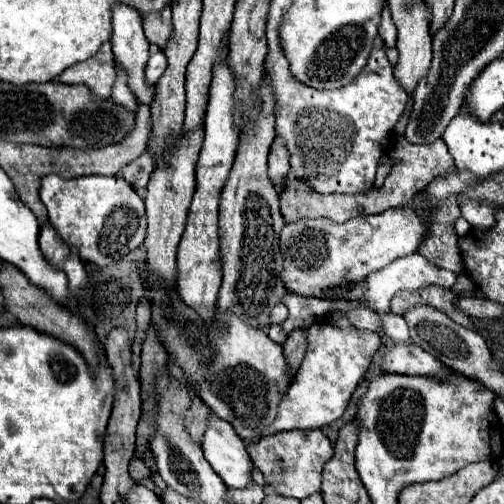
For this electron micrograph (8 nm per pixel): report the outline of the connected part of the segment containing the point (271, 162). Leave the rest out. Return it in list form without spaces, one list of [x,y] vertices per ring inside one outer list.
[[[276,137],[270,147],[270,155],[268,155],[268,175],[276,187],[280,187],[280,183],[284,183],[288,169],[290,169],[288,149],[284,147],[284,139]]]

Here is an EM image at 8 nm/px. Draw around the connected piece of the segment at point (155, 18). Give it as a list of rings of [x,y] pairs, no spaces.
[[[167,5],[162,13],[150,13],[144,17],[144,35],[150,43],[156,43],[158,47],[164,47],[164,43],[170,39],[172,35],[172,10]]]

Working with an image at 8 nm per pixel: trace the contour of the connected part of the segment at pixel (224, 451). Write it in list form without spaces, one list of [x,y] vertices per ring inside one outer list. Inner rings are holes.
[[[212,415],[204,431],[202,451],[212,469],[222,477],[228,487],[246,487],[250,483],[252,463],[246,453],[244,441],[236,435],[234,427],[224,419]]]

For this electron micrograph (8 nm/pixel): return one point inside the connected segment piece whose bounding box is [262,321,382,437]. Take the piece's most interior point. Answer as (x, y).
(336, 359)

